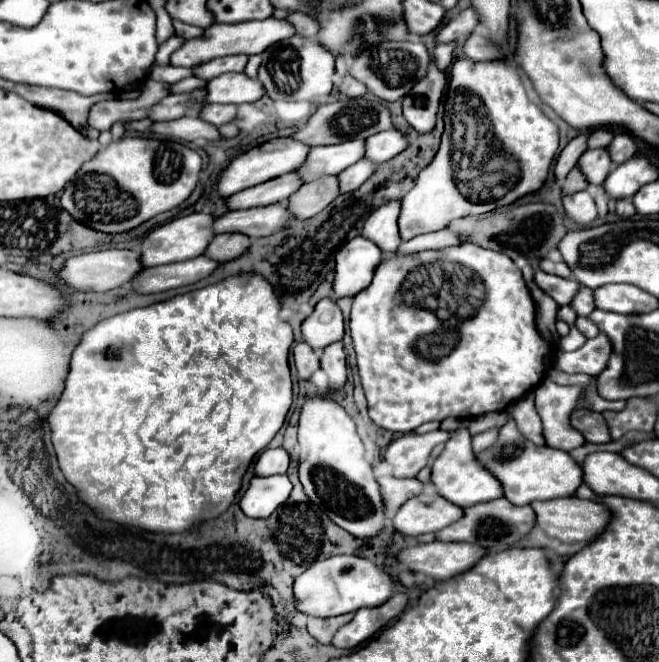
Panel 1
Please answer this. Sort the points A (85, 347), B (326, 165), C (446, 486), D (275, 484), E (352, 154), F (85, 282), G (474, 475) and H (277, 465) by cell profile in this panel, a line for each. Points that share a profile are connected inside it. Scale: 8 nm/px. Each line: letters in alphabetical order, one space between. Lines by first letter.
A
B E
C G
D
F
H

